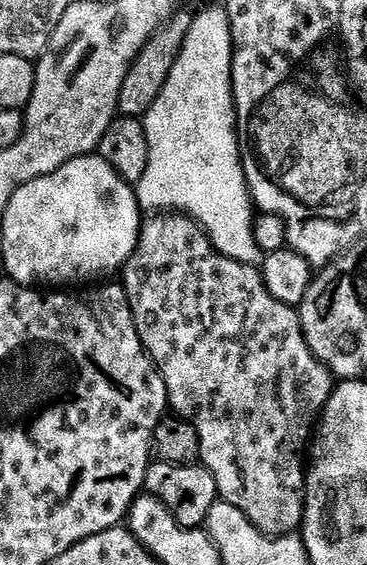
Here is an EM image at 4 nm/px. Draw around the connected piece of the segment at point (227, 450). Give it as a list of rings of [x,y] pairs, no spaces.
[[[155,212],[142,223],[136,248],[129,256],[126,265],[122,267],[121,274],[123,274],[121,287],[127,293],[126,307],[131,312],[137,336],[147,349],[147,355],[154,360],[159,375],[165,382],[170,409],[184,422],[190,424],[197,434],[199,462],[203,469],[213,476],[216,495],[233,508],[243,512],[245,517],[268,537],[275,539],[283,535],[294,535],[303,524],[303,503],[307,481],[305,455],[308,453],[309,443],[323,413],[323,407],[326,406],[333,389],[331,371],[317,360],[317,356],[305,340],[298,309],[282,303],[270,294],[258,265],[238,262],[215,250],[215,246],[211,243],[211,235],[194,218],[188,218],[182,212]]]

